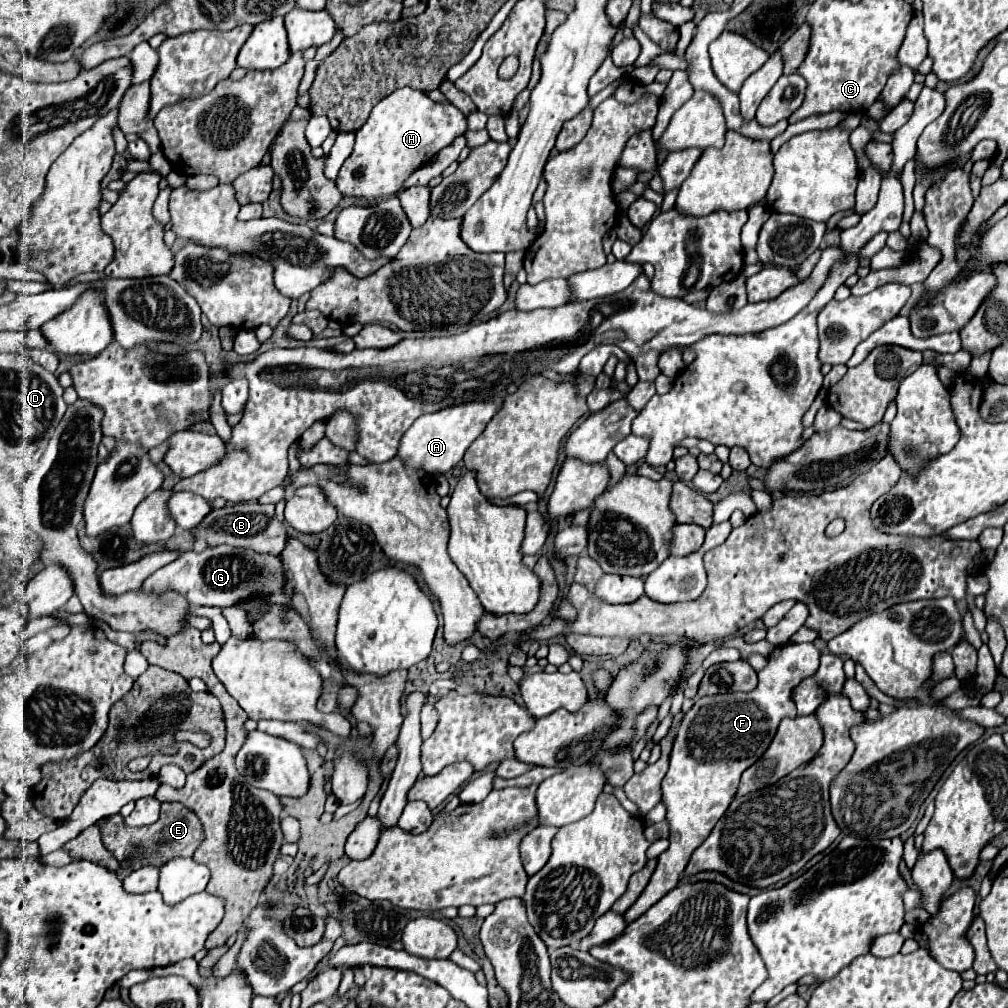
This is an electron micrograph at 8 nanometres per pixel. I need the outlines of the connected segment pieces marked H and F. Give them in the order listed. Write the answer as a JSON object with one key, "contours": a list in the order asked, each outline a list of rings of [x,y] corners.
{"contours":[[[[411,86],[395,90],[371,110],[367,122],[355,132],[355,150],[339,172],[337,188],[347,196],[361,196],[365,200],[393,196],[417,168],[431,162],[463,134],[465,116],[449,100],[433,102],[425,92]]],[[[787,642],[775,646],[773,654],[769,654],[767,666],[759,672],[759,684],[755,690],[699,698],[683,716],[673,742],[669,770],[661,784],[667,822],[671,826],[671,846],[659,856],[659,864],[639,900],[625,912],[627,922],[637,920],[679,884],[693,850],[705,836],[709,836],[713,824],[735,798],[741,774],[769,748],[781,718],[797,716],[792,691],[803,679],[817,672],[820,655],[813,644]]]]}

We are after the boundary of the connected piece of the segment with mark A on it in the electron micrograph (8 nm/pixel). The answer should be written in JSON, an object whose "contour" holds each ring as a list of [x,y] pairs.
{"contour":[[[473,400],[465,404],[457,404],[433,414],[425,414],[413,422],[413,426],[405,432],[399,446],[399,456],[405,464],[413,468],[421,468],[425,472],[449,472],[465,454],[465,450],[483,434],[489,420],[495,416],[497,404],[493,400]]]}

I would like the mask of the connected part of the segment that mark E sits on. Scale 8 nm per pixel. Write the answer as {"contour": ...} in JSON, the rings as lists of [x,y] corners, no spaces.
{"contour":[[[181,802],[161,804],[161,816],[153,826],[129,828],[123,824],[121,814],[103,818],[99,822],[99,826],[101,826],[101,840],[103,840],[105,848],[117,858],[117,862],[125,870],[137,870],[147,864],[161,866],[177,856],[193,856],[193,852],[205,838],[205,832],[203,832],[203,826],[201,826],[197,814],[191,812],[187,806],[183,806]]]}

